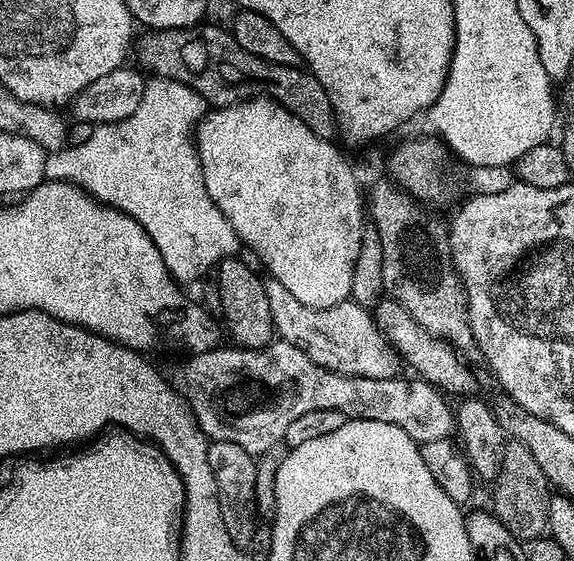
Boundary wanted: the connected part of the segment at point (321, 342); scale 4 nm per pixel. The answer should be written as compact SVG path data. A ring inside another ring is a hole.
M265 277L264 287L266 297L270 300L270 316L275 333L283 341L294 344L294 348L306 352L306 356L310 356L314 364L346 376L366 376L366 380L390 380L401 373L401 359L394 353L384 333L376 326L375 317L370 313L367 305L360 306L357 302L349 300L339 302L337 306L330 308L310 308L310 304L302 304L302 300L290 296L290 292L286 292L286 288L282 288L282 284L278 284L276 278Z

